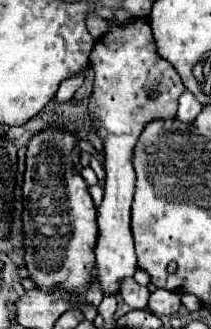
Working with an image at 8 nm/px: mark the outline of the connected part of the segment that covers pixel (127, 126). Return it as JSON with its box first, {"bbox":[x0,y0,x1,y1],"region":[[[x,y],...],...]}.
{"bbox":[89,17,185,293],"region":[[[135,17],[133,21],[121,23],[121,25],[111,25],[111,29],[97,39],[93,51],[91,51],[91,69],[95,71],[95,85],[93,85],[93,95],[89,103],[89,115],[93,121],[93,127],[97,135],[103,141],[105,149],[105,197],[99,207],[99,239],[95,247],[95,265],[97,265],[97,279],[101,283],[101,289],[105,293],[117,293],[119,281],[125,277],[133,277],[137,271],[137,257],[135,257],[135,247],[133,247],[133,235],[131,235],[131,203],[133,203],[133,193],[135,193],[135,171],[133,171],[133,147],[143,131],[143,127],[155,119],[173,119],[177,113],[177,101],[181,93],[185,91],[185,85],[175,71],[175,67],[157,53],[157,45],[153,41],[153,31],[147,19]]]}

